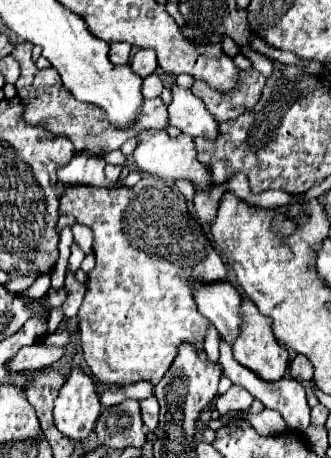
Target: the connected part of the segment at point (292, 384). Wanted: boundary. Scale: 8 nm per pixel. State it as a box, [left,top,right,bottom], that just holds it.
[220,341,310,433]

